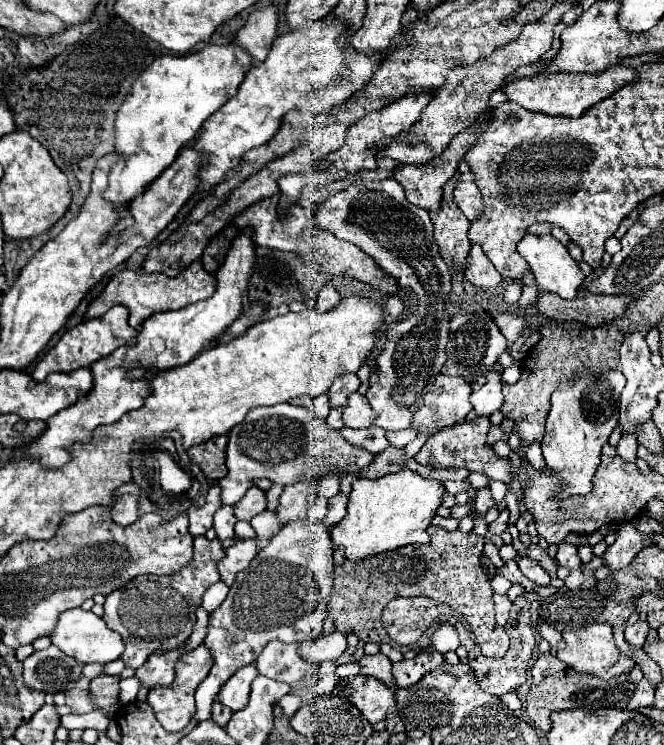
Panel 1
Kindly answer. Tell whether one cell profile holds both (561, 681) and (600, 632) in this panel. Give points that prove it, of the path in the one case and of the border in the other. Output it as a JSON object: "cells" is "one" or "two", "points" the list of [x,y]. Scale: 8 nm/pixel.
{"cells":"two","points":[[567,667],[573,668],[576,672],[595,674],[597,677],[607,681],[628,673]]}

